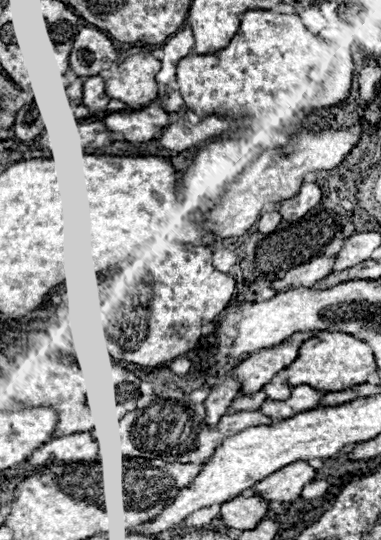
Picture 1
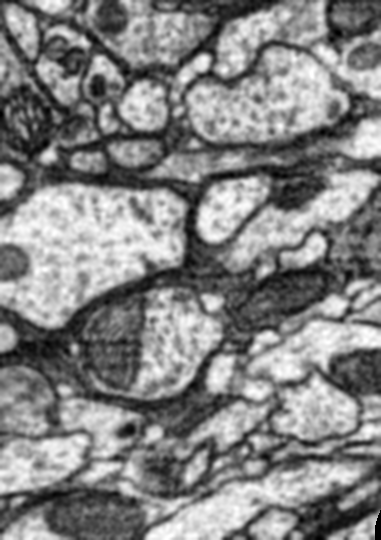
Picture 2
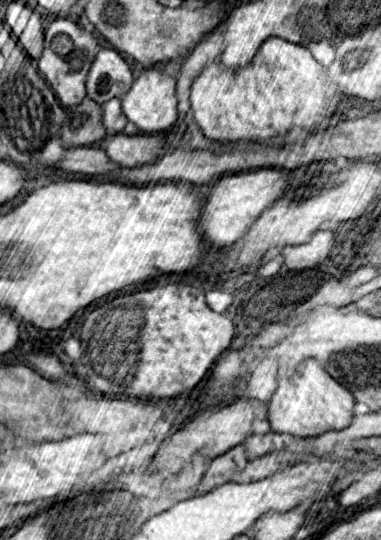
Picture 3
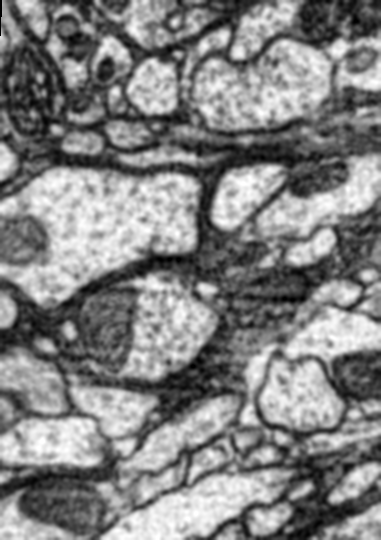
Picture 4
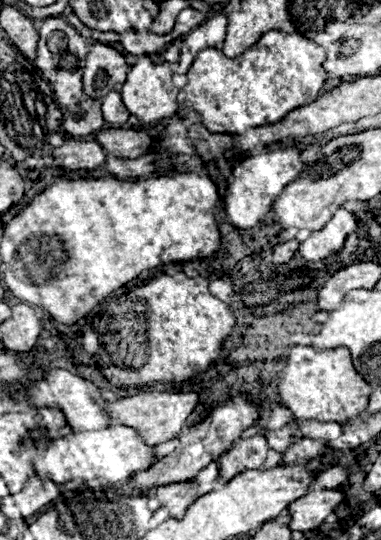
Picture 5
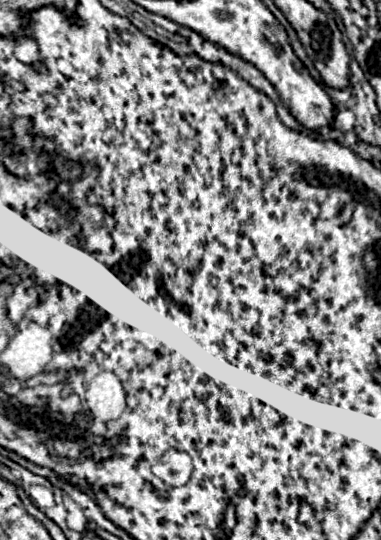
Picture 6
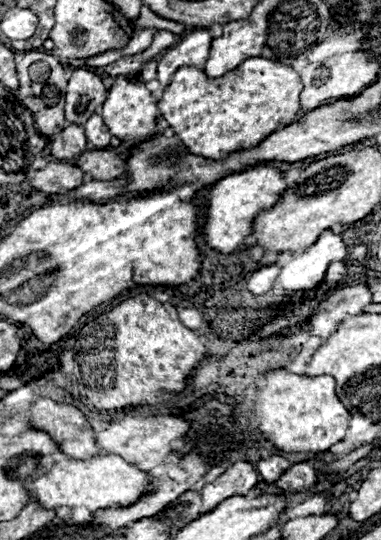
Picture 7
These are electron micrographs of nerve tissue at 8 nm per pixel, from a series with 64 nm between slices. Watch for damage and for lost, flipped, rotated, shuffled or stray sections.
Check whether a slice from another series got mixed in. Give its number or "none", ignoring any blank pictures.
6

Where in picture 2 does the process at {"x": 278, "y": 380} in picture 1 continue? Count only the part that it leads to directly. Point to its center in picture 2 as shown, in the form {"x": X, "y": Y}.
{"x": 261, "y": 443}

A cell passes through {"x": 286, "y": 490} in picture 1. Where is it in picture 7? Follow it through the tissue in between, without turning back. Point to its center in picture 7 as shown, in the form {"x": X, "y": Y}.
{"x": 299, "y": 537}

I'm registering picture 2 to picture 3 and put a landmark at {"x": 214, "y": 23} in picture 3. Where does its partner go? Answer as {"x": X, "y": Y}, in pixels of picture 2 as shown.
{"x": 208, "y": 31}

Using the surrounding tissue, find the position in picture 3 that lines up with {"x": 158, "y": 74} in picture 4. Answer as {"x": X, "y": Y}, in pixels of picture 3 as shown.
{"x": 156, "y": 86}

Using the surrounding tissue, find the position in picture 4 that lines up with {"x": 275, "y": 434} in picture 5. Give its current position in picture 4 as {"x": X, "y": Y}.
{"x": 244, "y": 438}

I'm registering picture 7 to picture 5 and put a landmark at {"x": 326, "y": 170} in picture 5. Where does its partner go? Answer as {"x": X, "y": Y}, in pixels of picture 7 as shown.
{"x": 303, "y": 196}

